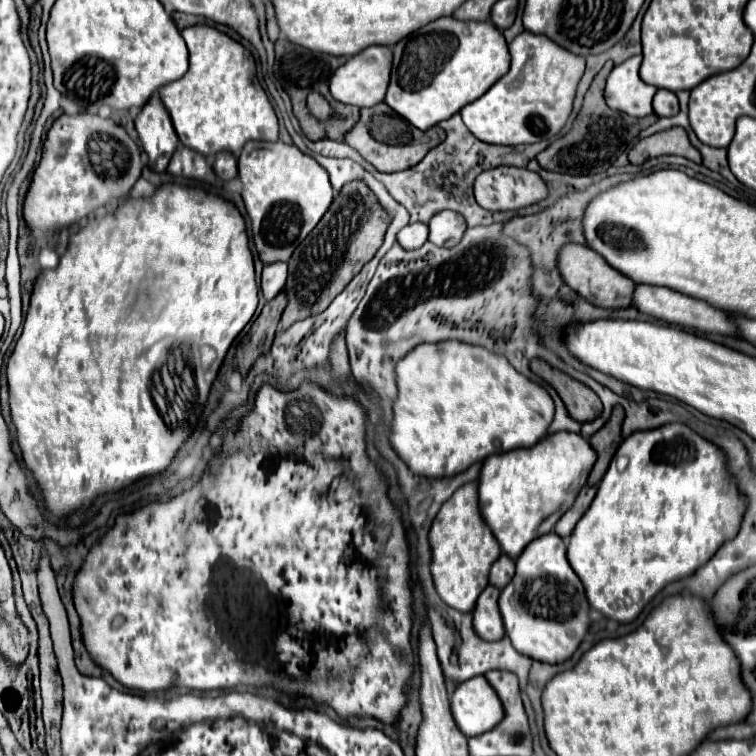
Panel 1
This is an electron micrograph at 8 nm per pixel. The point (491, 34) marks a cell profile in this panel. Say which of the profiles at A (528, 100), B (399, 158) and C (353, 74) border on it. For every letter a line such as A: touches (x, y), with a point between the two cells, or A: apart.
A: touches (493, 83)
B: touches (425, 129)
C: touches (389, 73)

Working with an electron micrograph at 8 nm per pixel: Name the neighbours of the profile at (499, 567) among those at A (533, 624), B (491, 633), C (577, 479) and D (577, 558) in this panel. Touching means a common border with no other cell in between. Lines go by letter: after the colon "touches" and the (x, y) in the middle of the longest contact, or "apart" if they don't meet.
A: touches (512, 576)
B: touches (494, 587)
C: touches (508, 555)
D: apart

